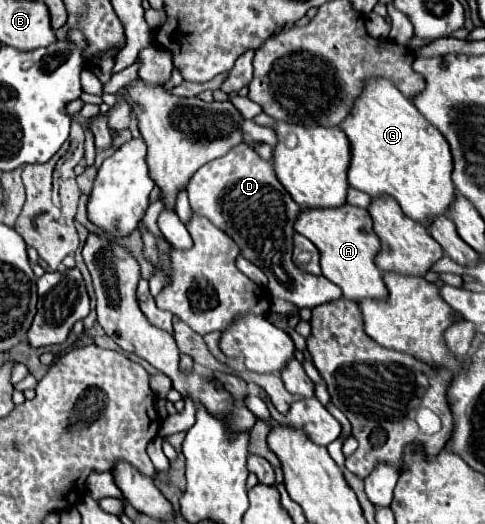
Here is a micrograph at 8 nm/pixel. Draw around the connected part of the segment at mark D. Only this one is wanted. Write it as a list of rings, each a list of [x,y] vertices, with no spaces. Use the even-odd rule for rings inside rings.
[[[239,143],[225,157],[203,165],[187,185],[193,213],[207,217],[215,227],[229,235],[241,249],[241,255],[255,263],[269,277],[269,293],[301,307],[317,307],[339,299],[341,291],[323,275],[307,275],[293,261],[291,247],[295,221],[301,207],[291,199],[287,189],[277,181],[275,167],[263,161],[247,143]]]

